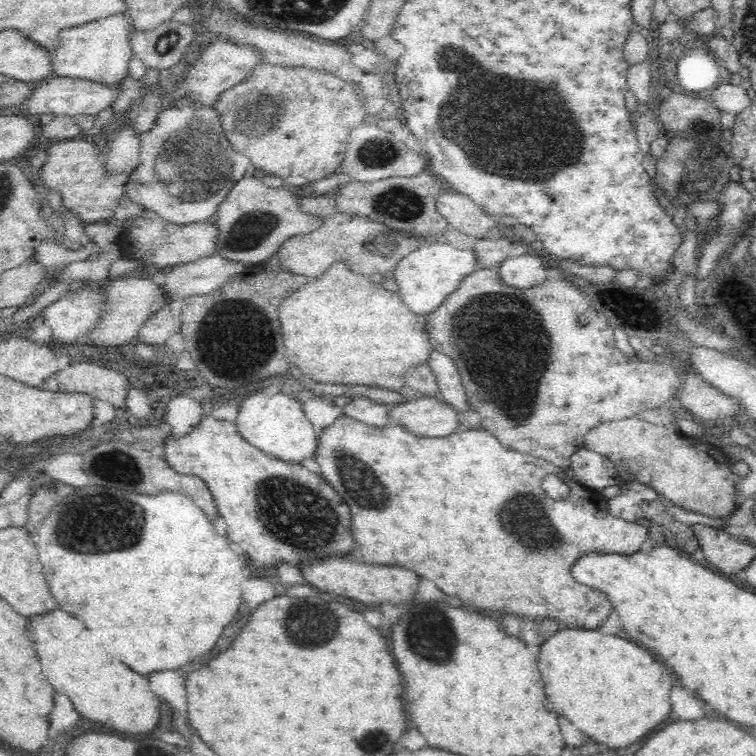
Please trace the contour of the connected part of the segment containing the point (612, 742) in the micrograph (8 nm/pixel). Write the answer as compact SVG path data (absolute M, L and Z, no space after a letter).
M560 627L554 632L554 636L550 636L550 638L546 640L546 644L542 644L537 661L538 668L540 672L542 672L541 679L544 680L546 708L548 708L548 710L554 710L556 715L560 717L572 720L578 730L581 730L586 736L591 737L595 741L602 742L602 745L610 746L610 748L626 748L626 746L630 746L632 742L638 742L640 738L644 740L656 730L656 726L668 722L669 714L672 712L672 702L670 702L672 676L670 676L668 668L666 668L662 662L656 662L648 650L644 650L644 648L640 648L640 646L636 646L636 644L624 640L624 638L618 638L616 635L606 635L600 633L598 630Z

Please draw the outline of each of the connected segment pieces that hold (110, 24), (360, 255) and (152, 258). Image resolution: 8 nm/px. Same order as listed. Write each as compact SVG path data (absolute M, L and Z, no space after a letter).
M126 13L61 30L59 47L50 55L53 76L85 78L116 88L128 73L128 62L134 57L129 45L131 18Z
M311 193L299 199L299 202L304 213L319 216L323 220L323 224L309 233L289 238L282 243L277 253L282 268L306 278L321 276L320 274L324 274L336 262L345 262L352 271L364 273L366 276L370 276L374 272L372 264L380 264L380 274L384 274L393 271L407 254L414 252L426 243L423 238L407 236L381 222L369 220L366 216L340 213L336 209L333 193Z
M145 210L122 230L119 244L124 256L132 256L139 262L156 264L160 268L175 267L176 265L194 262L202 257L215 253L217 247L218 227L216 223L192 222L192 224L178 225L158 217L152 210Z

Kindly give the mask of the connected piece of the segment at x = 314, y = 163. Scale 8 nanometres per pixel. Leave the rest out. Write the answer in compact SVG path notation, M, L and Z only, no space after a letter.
M260 63L244 82L224 90L214 107L234 151L240 152L251 161L252 170L280 177L285 186L302 187L338 172L346 158L351 130L364 123L368 115L362 104L362 98L358 98L356 94L356 84L352 82L344 82L314 68L310 70L300 66Z

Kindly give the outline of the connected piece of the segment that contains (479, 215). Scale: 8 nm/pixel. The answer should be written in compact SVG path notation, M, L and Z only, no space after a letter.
M446 188L438 197L436 209L446 217L452 228L476 238L486 239L490 230L500 226L497 220L484 213L469 196Z

